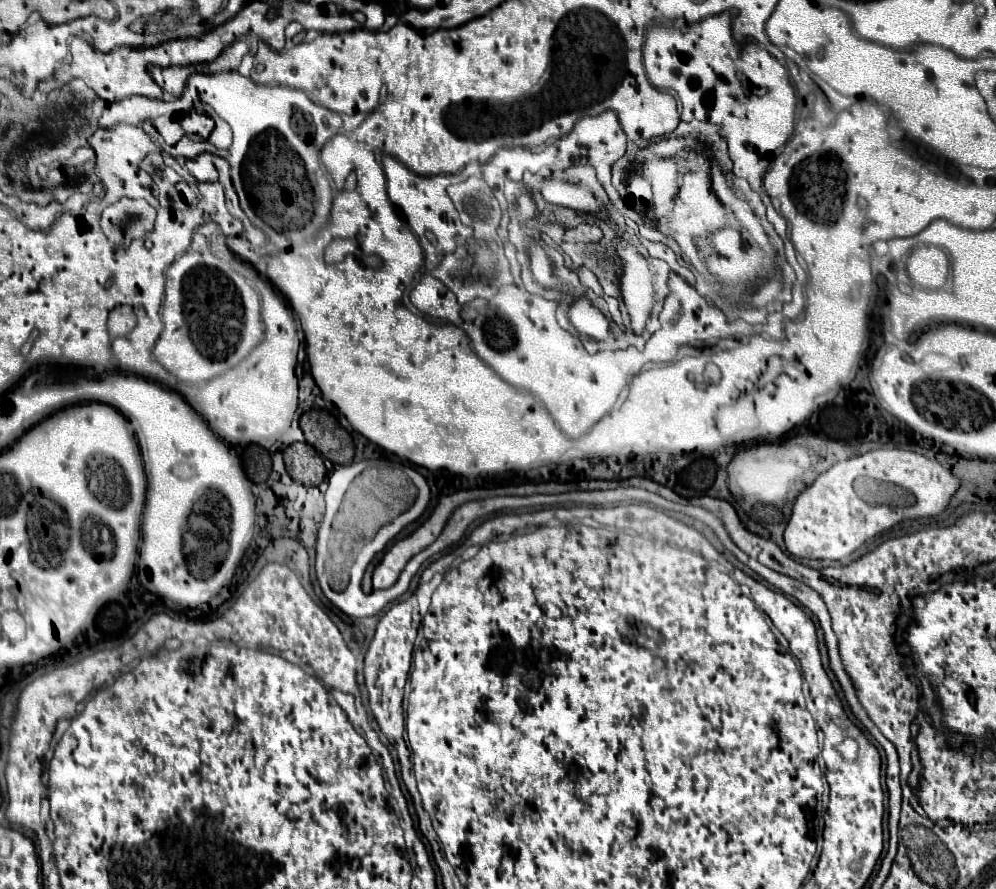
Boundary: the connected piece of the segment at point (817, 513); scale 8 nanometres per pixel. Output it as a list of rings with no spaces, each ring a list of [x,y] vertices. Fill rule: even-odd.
[[[901,449],[869,451],[865,455],[851,457],[847,461],[833,465],[829,471],[819,475],[811,487],[799,493],[793,505],[789,525],[785,529],[785,545],[789,553],[795,557],[841,561],[843,557],[849,557],[855,549],[859,549],[863,541],[867,541],[869,537],[885,529],[891,529],[893,525],[905,519],[935,517],[943,513],[959,487],[961,487],[959,479],[949,469],[919,453],[901,451]],[[857,477],[871,477],[885,483],[901,485],[915,493],[917,505],[907,509],[889,507],[889,505],[877,505],[877,507],[867,505],[853,491],[853,481]]]

